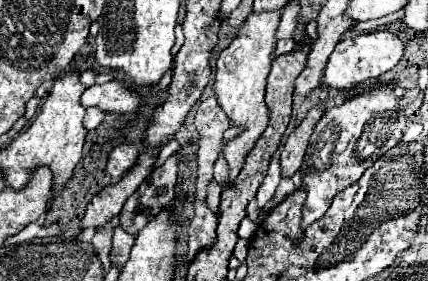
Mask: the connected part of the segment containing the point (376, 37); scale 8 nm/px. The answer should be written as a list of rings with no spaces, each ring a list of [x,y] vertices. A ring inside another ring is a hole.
[[[368,32],[368,34],[358,34],[354,38],[340,40],[328,60],[322,84],[330,88],[352,88],[360,82],[366,82],[370,78],[378,78],[384,72],[392,70],[404,56],[404,44],[398,36],[390,32]]]

